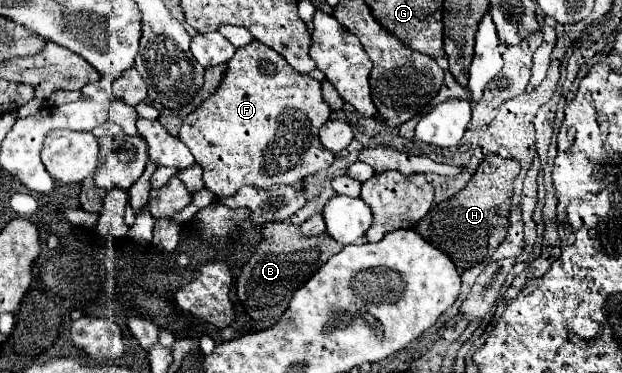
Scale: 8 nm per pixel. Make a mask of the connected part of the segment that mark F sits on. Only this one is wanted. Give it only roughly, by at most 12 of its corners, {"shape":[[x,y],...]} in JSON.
{"shape":[[257,40],[179,140],[209,192],[333,164],[315,78]]}

